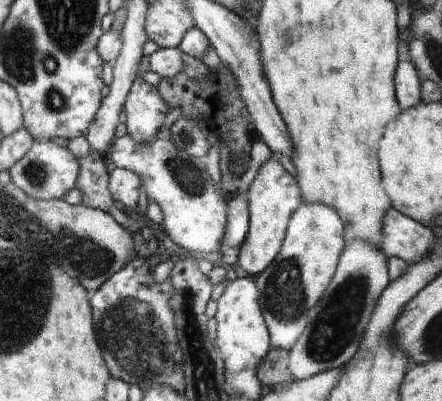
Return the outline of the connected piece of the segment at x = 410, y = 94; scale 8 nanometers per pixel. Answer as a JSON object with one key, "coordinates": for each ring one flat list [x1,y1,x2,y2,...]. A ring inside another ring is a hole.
{"coordinates":[[400,59,397,75,394,77,397,93,399,93,399,105,403,109,411,109,415,105,421,105,421,83,417,76,417,69,409,59]]}

